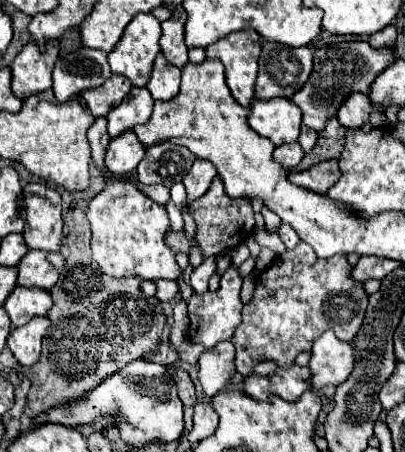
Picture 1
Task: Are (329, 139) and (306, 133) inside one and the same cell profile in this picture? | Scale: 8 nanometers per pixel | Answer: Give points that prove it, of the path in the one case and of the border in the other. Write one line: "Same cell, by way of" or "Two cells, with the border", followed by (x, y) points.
Two cells, with the border (305, 154), (309, 153), (310, 151), (313, 151), (314, 147), (317, 146), (319, 132)

